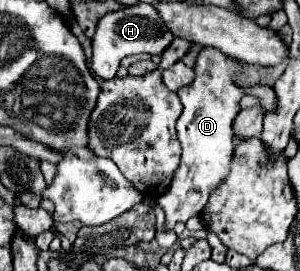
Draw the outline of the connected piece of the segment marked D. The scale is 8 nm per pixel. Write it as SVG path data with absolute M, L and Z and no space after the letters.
M205 47L195 65L195 81L177 93L183 103L183 113L177 121L177 135L183 145L183 155L171 187L157 197L157 203L165 211L165 231L173 231L177 223L185 223L187 219L199 215L207 205L209 193L229 173L229 163L235 149L231 125L239 113L239 99L243 97L241 87L233 81L233 75L239 71L239 61L223 55L219 49Z

